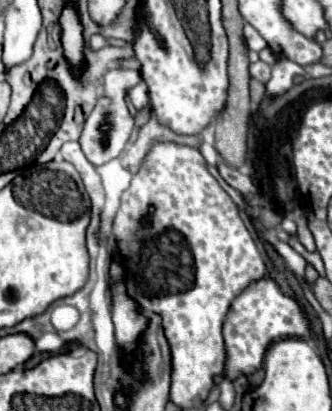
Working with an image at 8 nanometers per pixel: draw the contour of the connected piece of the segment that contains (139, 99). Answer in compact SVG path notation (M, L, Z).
M143 80L138 83L136 87L132 87L128 93L130 93L130 101L132 101L132 105L136 107L136 111L150 109L149 91Z

